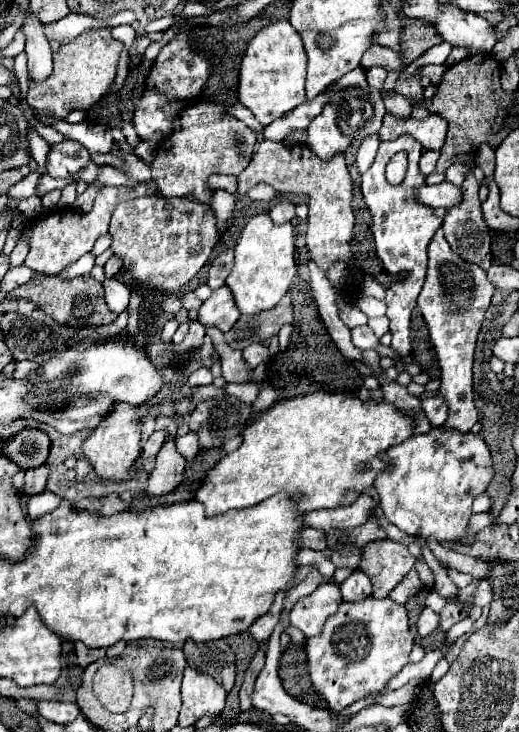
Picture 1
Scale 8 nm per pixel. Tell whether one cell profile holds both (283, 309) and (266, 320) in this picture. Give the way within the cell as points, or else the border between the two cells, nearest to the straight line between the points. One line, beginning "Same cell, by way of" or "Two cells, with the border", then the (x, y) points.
Same cell, by way of (274, 314)

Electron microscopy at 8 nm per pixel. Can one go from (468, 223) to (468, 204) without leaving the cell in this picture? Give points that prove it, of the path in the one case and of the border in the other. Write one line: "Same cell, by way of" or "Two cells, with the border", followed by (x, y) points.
Same cell, by way of (473, 225), (476, 212)

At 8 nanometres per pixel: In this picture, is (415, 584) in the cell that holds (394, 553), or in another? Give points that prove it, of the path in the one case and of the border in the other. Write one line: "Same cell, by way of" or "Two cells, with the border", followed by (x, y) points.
Two cells, with the border (389, 598), (391, 591), (399, 583), (402, 583), (405, 575), (414, 568)

